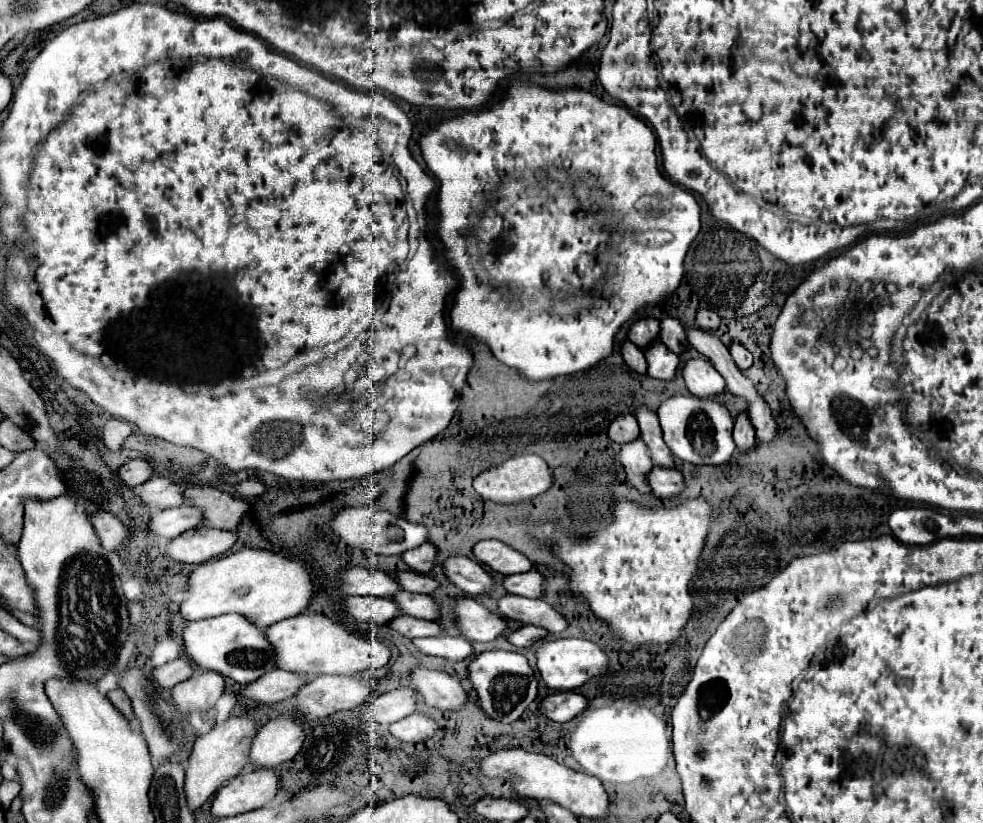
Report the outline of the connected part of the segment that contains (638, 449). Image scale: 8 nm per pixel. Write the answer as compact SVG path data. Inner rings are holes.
M636 438L634 442L626 442L620 446L620 462L626 468L628 482L640 492L650 492L646 490L646 482L642 482L642 474L646 474L646 470L650 470L650 466L654 464L648 456L648 448L642 442L642 438Z

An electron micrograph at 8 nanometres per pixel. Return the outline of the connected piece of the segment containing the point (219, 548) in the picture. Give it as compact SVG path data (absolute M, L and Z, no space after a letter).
M186 530L178 538L174 538L162 554L170 560L184 562L184 564L202 564L214 556L224 554L232 548L236 536L228 530Z

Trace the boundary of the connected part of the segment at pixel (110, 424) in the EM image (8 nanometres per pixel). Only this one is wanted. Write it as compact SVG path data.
M108 420L102 426L102 434L100 440L102 444L110 450L110 452L118 452L124 444L124 440L134 432L134 426L124 422L124 420Z

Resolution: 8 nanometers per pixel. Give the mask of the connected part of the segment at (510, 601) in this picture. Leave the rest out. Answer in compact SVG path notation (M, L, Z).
M506 594L498 600L498 614L506 620L540 626L550 634L558 634L568 626L566 618L540 598L530 600L530 598L518 598Z

